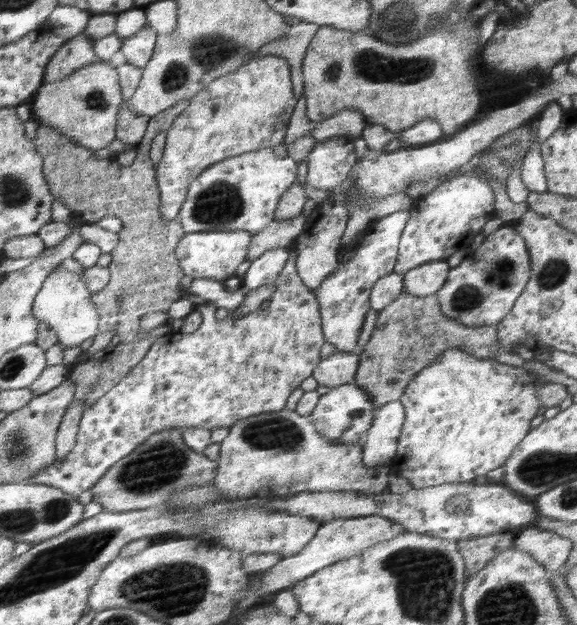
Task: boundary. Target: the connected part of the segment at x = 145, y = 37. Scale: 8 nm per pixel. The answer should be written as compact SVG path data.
M146 24L141 32L124 39L124 44L121 45L120 50L123 52L127 63L144 69L155 52L156 41L157 32L155 28Z

